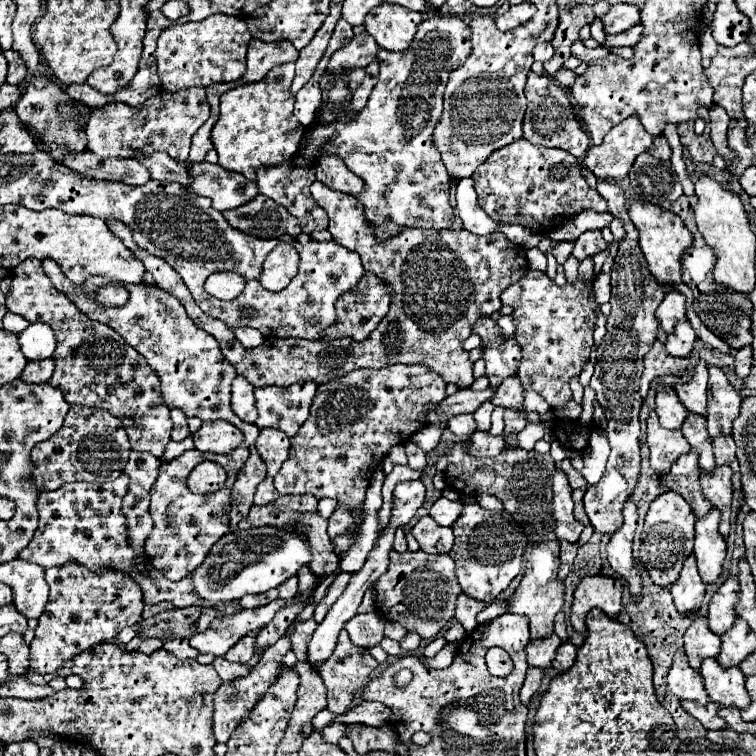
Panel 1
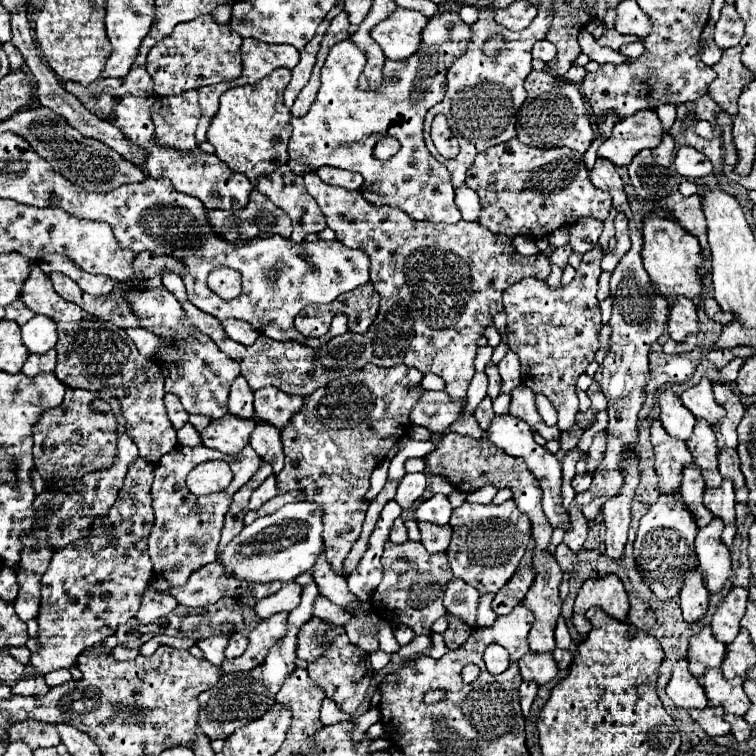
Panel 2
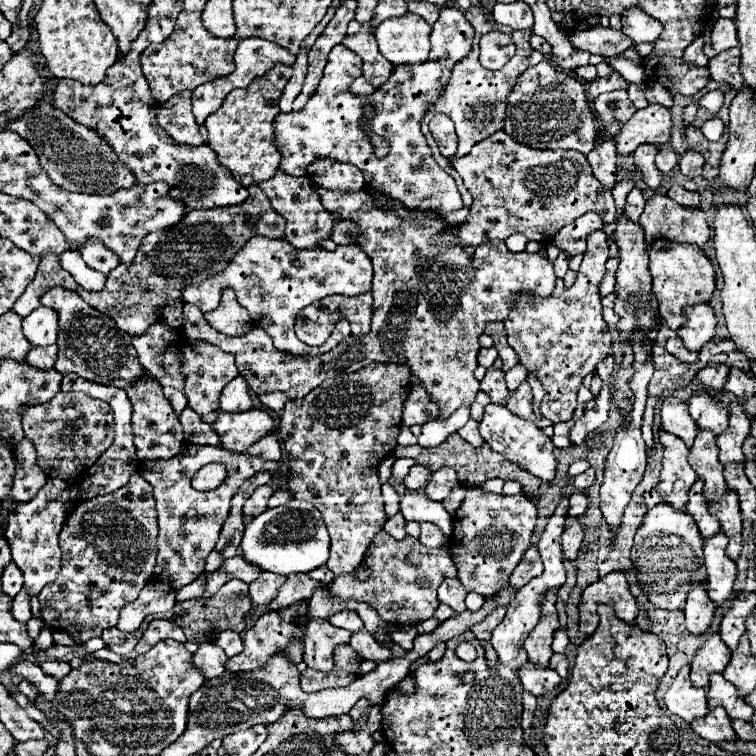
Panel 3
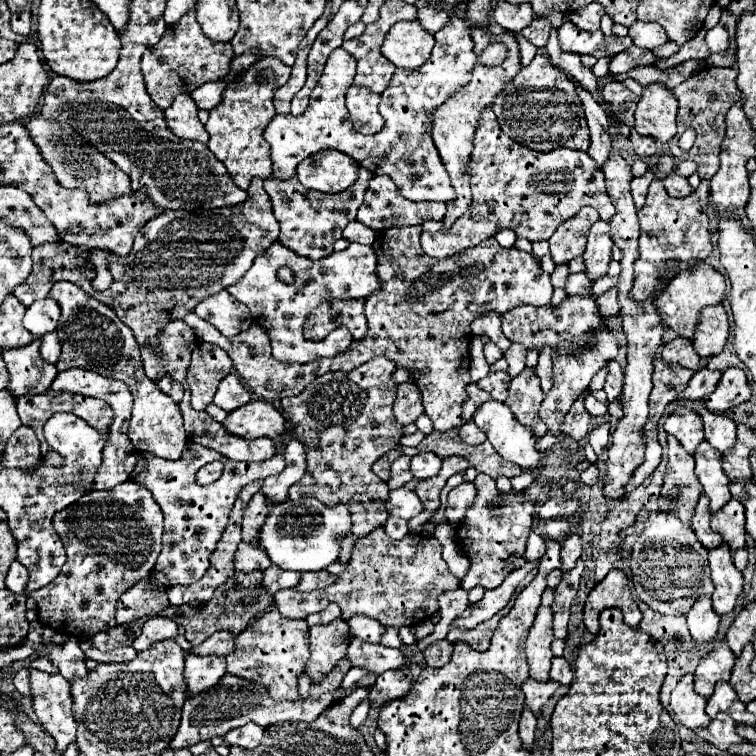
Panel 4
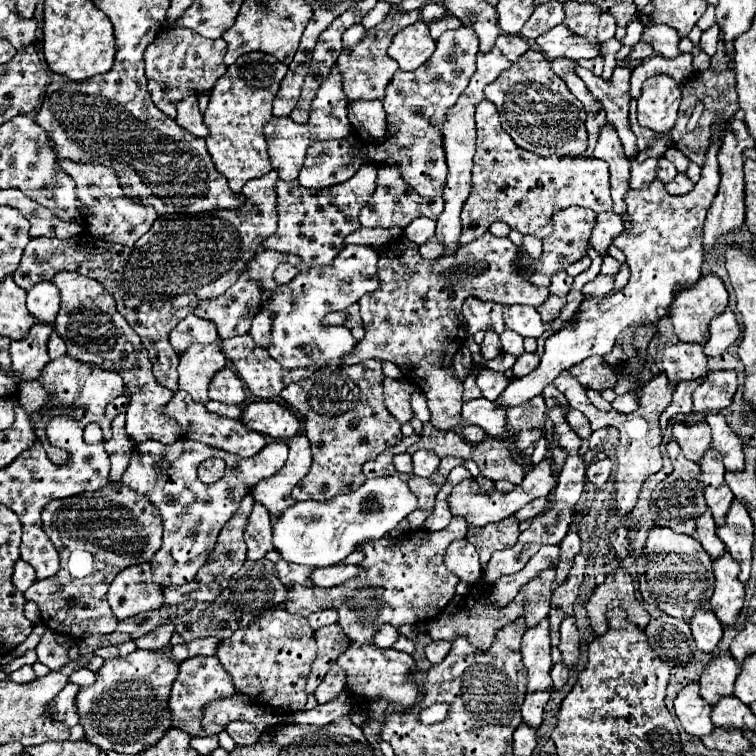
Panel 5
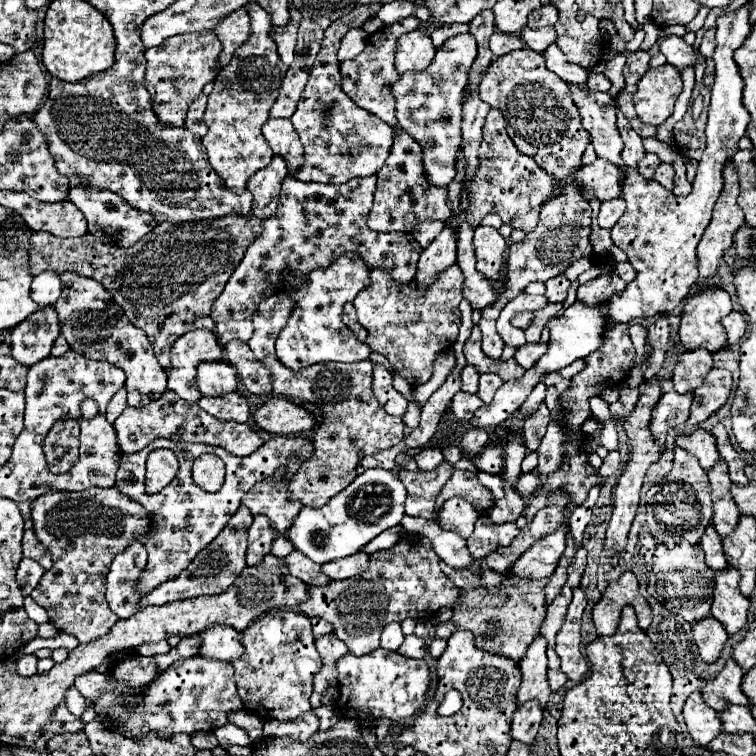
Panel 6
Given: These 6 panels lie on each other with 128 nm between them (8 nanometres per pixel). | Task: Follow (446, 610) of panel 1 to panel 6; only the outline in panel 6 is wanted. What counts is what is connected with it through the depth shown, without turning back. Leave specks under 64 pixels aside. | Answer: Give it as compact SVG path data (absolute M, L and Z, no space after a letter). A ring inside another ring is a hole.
M450 498L444 502L439 512L439 524L444 530L456 532L464 539L468 539L480 514L474 510L474 506L460 498ZM404 534L396 546L378 550L370 556L370 570L360 576L330 582L322 588L308 588L310 598L298 606L306 616L320 616L334 626L334 634L348 646L352 654L368 654L380 646L386 624L406 618L432 618L438 608L454 608L460 604L460 590L440 570L440 558L428 538Z

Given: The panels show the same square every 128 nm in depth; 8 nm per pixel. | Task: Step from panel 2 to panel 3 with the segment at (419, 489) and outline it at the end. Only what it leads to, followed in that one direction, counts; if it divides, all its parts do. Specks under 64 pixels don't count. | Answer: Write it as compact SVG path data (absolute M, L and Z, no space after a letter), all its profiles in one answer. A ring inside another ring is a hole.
M414 464L410 468L410 472L408 472L408 476L404 478L404 486L408 490L418 490L418 488L426 486L426 482L430 480L430 476L432 476L432 470L422 468L422 464Z

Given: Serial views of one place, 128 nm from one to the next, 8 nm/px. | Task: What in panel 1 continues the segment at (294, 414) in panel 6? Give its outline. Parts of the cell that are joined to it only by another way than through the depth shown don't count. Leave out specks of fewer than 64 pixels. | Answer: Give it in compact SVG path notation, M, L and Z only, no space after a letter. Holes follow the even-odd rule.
M214 420L214 422L204 422L202 428L192 434L192 438L194 438L194 448L198 448L200 452L226 454L240 446L244 434L240 432L240 428L236 428L226 420Z

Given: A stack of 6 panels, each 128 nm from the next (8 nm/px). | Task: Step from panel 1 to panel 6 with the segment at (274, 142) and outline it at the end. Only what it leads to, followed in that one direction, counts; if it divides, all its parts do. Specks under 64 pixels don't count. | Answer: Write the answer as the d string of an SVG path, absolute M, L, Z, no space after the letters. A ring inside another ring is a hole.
M254 2L244 8L252 20L250 38L234 52L230 64L224 66L214 80L214 90L208 96L208 108L204 112L208 134L202 138L210 166L222 176L228 190L234 194L242 194L248 178L272 160L272 148L264 140L260 128L268 122L268 110L276 102L278 88L288 70L276 52L268 12Z

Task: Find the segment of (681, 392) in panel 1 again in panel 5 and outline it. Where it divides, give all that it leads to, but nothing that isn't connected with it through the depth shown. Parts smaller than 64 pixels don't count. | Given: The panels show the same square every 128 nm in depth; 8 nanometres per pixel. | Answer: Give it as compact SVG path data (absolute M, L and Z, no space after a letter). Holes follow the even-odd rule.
M708 414L706 422L712 428L712 448L716 448L724 456L724 466L728 472L744 470L744 454L742 440L736 432L732 432L722 414Z

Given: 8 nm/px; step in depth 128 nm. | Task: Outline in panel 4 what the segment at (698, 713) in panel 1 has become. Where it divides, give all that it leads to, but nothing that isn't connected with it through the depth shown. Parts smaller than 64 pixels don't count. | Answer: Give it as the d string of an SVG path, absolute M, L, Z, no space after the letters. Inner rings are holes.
M722 712L706 728L698 728L696 734L720 750L728 750L730 746L744 742L736 732L736 723Z

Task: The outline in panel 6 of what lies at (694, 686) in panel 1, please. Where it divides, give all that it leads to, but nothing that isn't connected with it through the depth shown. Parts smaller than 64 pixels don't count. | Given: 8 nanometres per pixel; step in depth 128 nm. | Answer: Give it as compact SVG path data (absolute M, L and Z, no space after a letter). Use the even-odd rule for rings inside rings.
M700 692L690 694L690 698L686 700L684 720L690 736L700 746L706 746L710 740L714 740L722 732L722 722L718 712L708 708L708 704L704 704Z

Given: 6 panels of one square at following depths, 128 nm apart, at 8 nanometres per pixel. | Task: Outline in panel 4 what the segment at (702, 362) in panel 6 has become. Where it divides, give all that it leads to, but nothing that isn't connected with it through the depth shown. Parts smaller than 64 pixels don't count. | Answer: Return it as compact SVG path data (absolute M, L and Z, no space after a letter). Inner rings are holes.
M674 338L672 342L664 344L660 358L666 360L666 364L680 364L684 368L690 368L692 372L700 370L700 356L696 356L692 340L688 338Z

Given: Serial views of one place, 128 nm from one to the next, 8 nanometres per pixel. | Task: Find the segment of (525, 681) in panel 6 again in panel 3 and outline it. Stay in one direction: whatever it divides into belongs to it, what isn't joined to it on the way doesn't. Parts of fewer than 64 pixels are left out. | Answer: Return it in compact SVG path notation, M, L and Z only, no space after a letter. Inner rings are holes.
M552 588L550 592L546 592L546 598L542 602L540 622L524 642L524 650L528 652L530 662L534 662L536 666L548 666L550 656L554 654L552 652L552 636L560 628L558 612L556 612L556 606L554 606L556 590L558 588Z

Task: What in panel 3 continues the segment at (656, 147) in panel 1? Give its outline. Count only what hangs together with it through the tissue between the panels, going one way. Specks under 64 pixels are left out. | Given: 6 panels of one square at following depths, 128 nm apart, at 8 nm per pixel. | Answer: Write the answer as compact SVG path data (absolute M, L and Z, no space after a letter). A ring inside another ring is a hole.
M660 148L658 156L656 156L656 166L662 174L668 174L674 170L674 166L678 164L678 156L676 152L672 152L670 148Z

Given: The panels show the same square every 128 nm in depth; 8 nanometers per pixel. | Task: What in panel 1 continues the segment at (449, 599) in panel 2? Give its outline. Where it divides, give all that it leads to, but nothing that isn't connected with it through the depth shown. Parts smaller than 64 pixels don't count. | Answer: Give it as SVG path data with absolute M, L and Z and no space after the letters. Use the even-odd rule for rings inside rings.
M460 592L460 596L456 598L456 620L464 626L466 632L472 632L478 626L478 612L482 612L488 604L476 600L476 598L468 598L464 596L464 592Z

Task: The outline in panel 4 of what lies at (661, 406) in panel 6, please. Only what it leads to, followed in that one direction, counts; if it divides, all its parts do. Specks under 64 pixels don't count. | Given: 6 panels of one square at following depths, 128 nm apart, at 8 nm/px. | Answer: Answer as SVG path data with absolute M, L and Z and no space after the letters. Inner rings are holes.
M702 368L700 372L696 372L692 376L692 380L688 382L686 390L678 394L676 400L702 400L702 396L706 396L708 392L712 392L716 388L716 382L720 380L720 372L712 372L708 368Z

